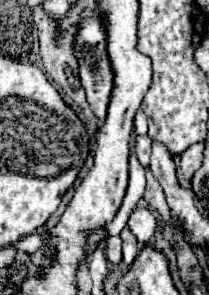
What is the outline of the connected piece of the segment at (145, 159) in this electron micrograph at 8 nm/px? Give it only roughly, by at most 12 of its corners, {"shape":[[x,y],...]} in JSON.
{"shape":[[135,137],[135,155],[143,167],[149,165],[151,139]]}

